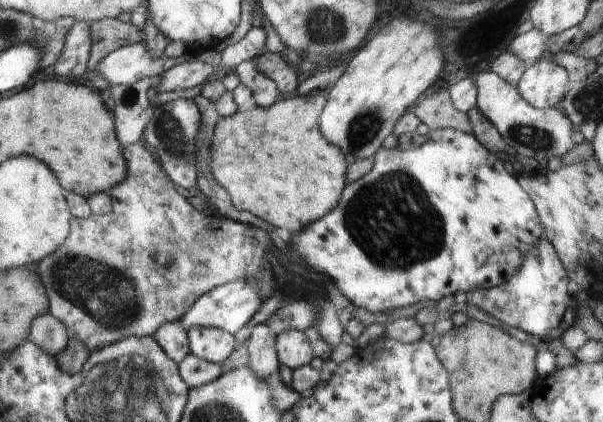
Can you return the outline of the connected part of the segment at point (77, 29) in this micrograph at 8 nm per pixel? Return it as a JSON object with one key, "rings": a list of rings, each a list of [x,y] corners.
{"rings":[[[75,21],[65,36],[63,50],[53,70],[59,76],[77,78],[86,71],[92,49],[92,30],[88,21]]]}

